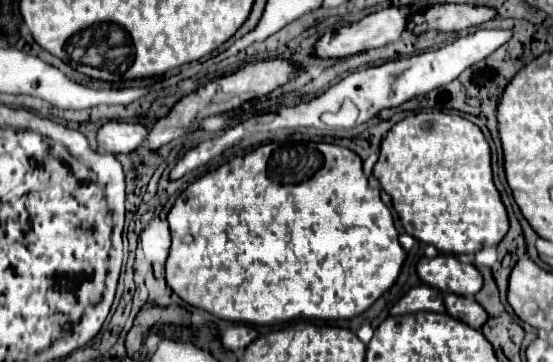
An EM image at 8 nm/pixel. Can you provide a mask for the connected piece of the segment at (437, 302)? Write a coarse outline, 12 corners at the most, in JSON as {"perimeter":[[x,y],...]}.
{"perimeter":[[417,286],[391,308],[391,316],[445,312],[443,294]]}

